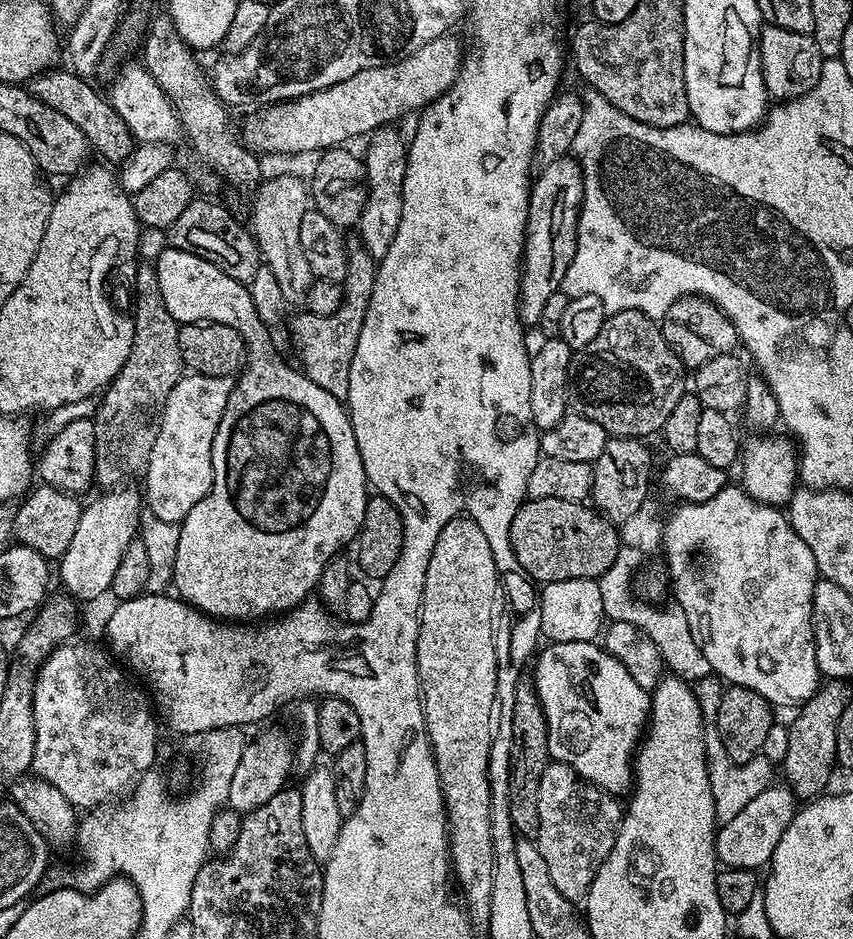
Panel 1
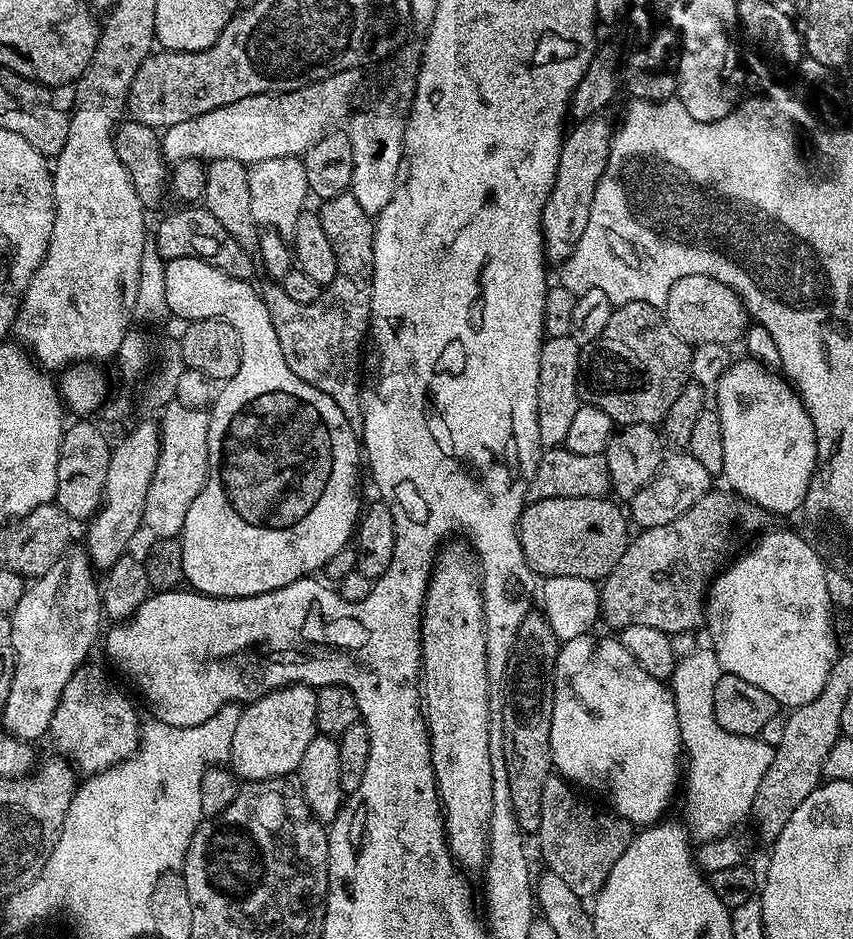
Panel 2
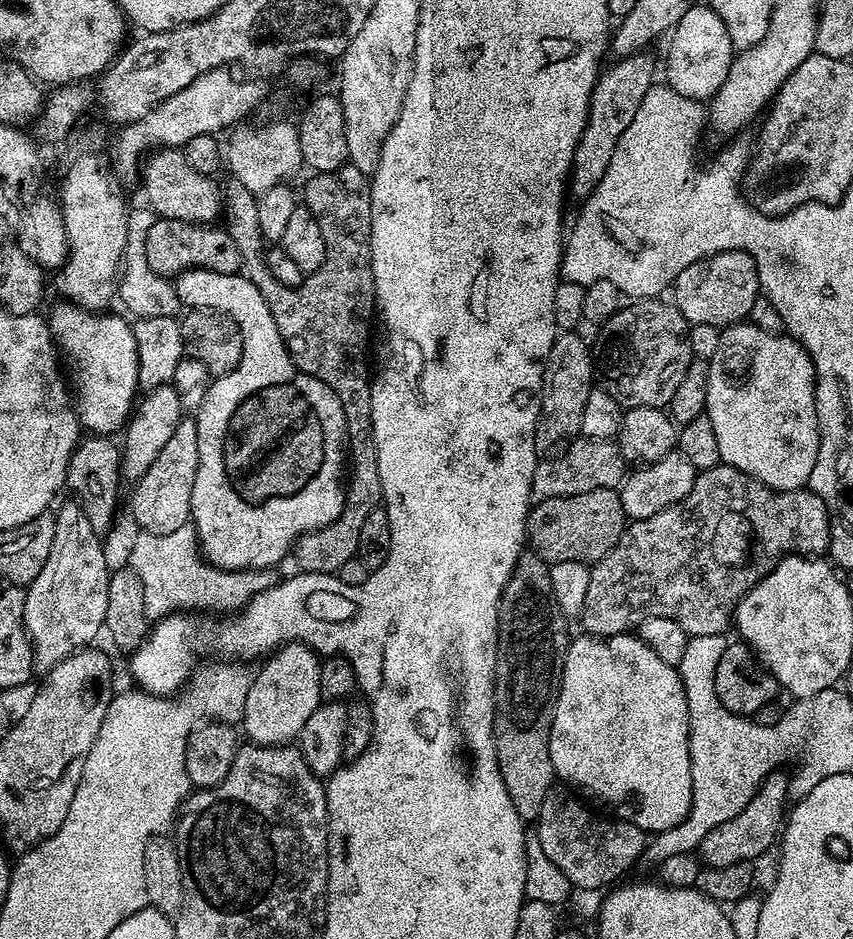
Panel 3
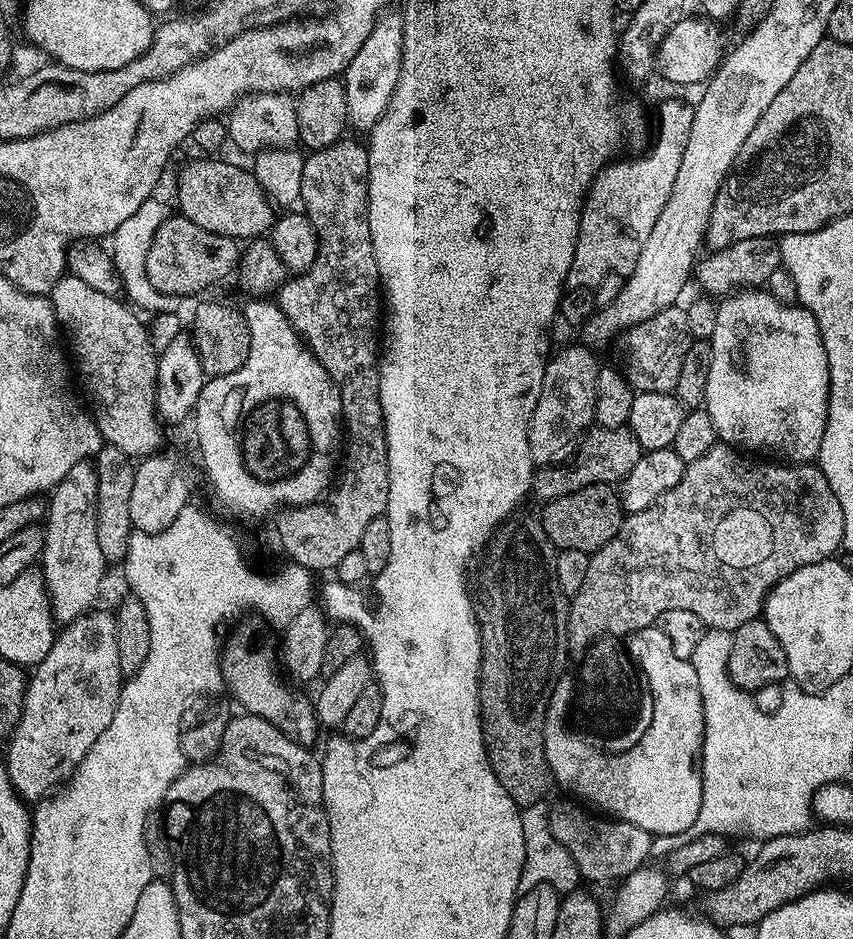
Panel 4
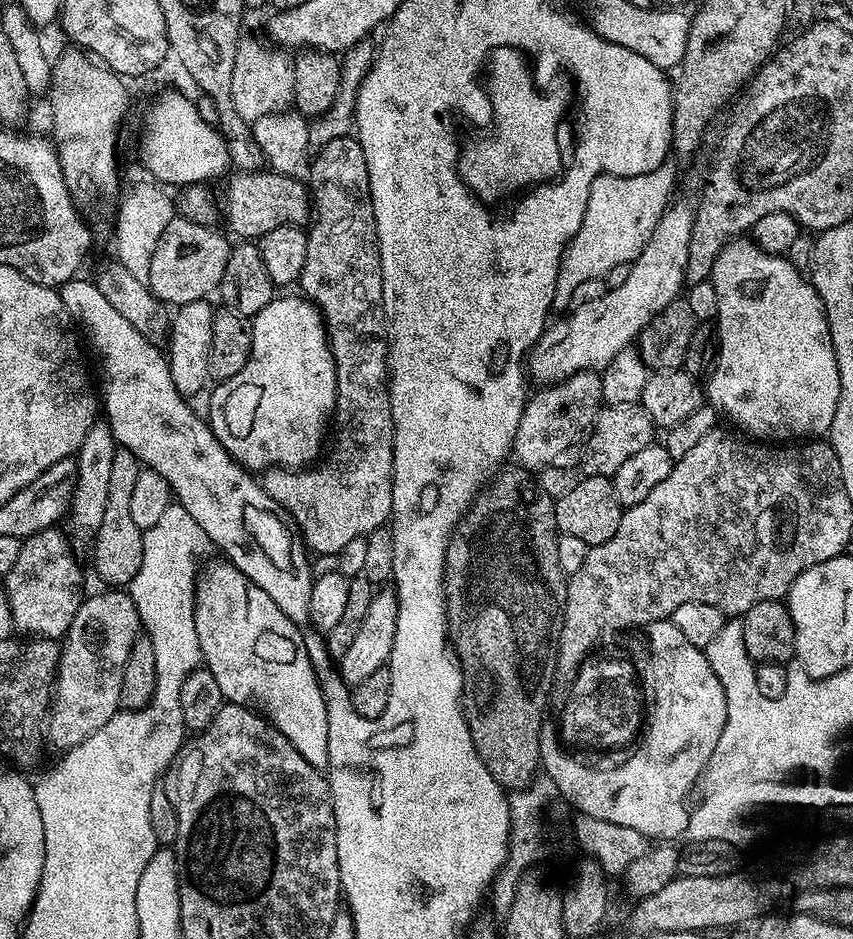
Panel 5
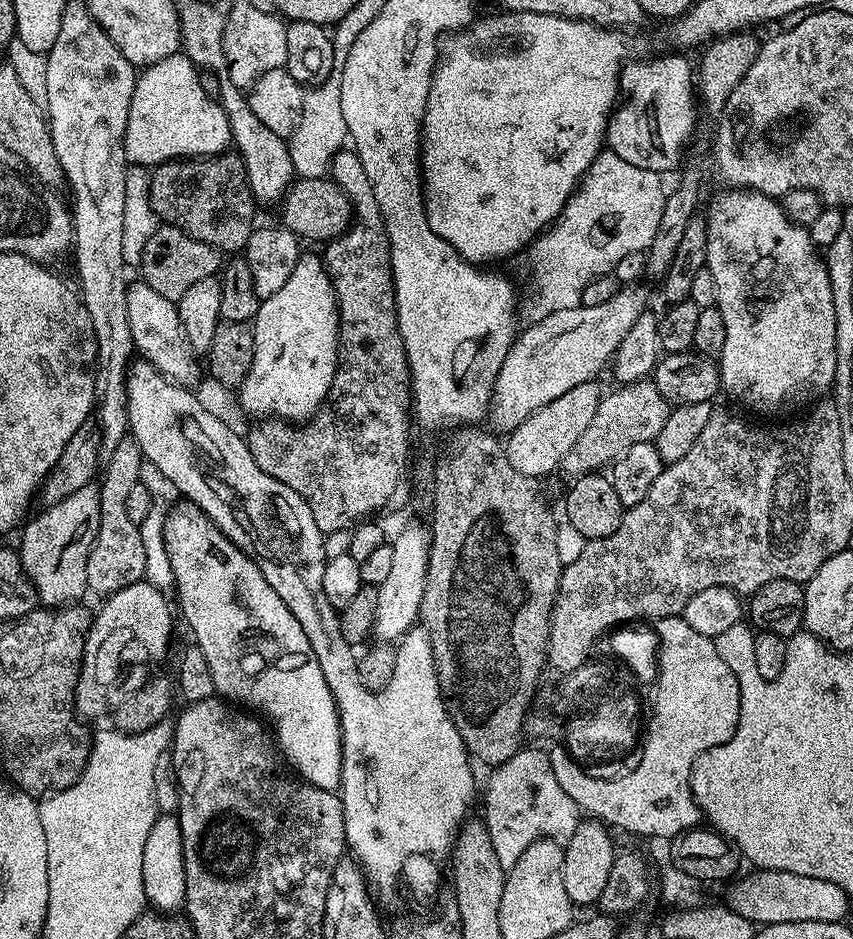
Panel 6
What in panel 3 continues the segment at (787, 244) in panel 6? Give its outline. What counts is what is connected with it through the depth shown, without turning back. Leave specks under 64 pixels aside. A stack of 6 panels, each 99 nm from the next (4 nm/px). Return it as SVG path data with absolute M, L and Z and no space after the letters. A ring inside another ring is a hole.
M752 323L730 324L721 331L718 350L707 361L708 393L706 394L704 411L710 418L710 422L714 422L714 434L718 441L718 454L723 463L742 470L746 475L754 477L755 480L762 482L767 488L772 488L776 492L798 492L811 481L812 471L818 462L818 454L820 453L820 423L816 413L816 371L814 370L814 362L795 336L791 334L775 336L774 333L767 332L766 329L759 328L758 325Z

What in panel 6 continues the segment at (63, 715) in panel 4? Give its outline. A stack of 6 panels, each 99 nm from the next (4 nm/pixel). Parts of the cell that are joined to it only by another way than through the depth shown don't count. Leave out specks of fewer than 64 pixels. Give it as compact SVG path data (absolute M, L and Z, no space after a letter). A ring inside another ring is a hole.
M147 582L131 584L107 597L96 616L94 612L84 638L84 662L76 683L77 717L85 721L107 717L128 693L149 680L147 664L158 663L172 640L172 608L164 596L161 589Z

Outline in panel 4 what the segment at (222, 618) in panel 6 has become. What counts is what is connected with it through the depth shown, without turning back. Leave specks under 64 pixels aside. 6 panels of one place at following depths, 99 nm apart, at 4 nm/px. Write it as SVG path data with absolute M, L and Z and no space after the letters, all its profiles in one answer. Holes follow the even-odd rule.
M244 632L232 641L227 641L220 658L220 669L224 672L224 682L227 691L232 691L232 696L241 704L243 711L250 716L261 716L276 728L281 728L286 735L298 744L312 746L316 740L318 721L313 701L299 700L282 681L276 677L278 670L278 656L268 644L261 646L257 652L248 652L252 644L252 636Z

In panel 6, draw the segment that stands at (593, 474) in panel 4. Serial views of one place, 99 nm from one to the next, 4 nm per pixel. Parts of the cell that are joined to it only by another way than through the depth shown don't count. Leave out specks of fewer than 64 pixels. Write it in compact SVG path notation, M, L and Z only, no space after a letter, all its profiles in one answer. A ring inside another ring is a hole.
M648 378L636 380L633 384L626 384L615 389L617 392L601 395L598 410L594 410L594 419L590 426L586 426L582 438L568 455L566 469L569 477L575 478L585 474L595 473L603 466L611 465L630 446L638 446L638 442L647 444L655 441L658 430L666 423L670 411L667 400L662 398L658 386Z

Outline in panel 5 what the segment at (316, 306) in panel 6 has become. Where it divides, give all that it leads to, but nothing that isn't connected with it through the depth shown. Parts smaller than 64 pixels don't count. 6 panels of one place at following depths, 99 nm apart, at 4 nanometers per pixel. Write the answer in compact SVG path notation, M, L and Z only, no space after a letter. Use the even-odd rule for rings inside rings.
M300 294L295 295L277 295L260 313L251 318L252 349L250 350L250 358L246 362L246 366L242 366L242 370L238 370L238 374L234 374L234 378L219 381L215 385L216 389L213 390L212 397L208 400L208 416L206 415L208 427L212 429L212 433L216 435L220 445L230 453L232 459L237 464L241 464L243 468L247 468L252 474L260 474L269 468L277 466L300 470L305 466L311 465L321 455L322 449L325 447L324 431L327 428L329 431L330 421L333 419L336 410L336 363L332 357L332 348L328 345L328 330L324 327L323 315L311 300Z

